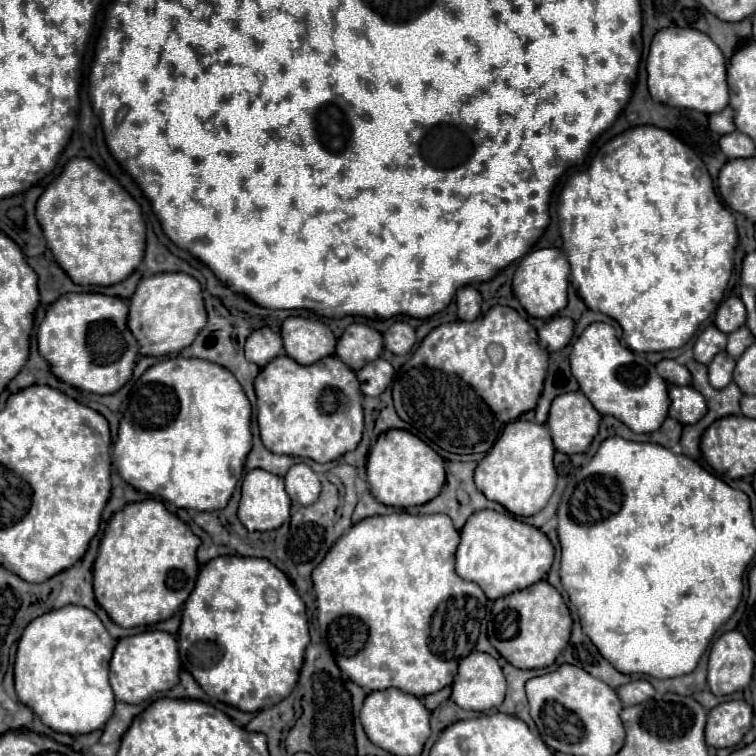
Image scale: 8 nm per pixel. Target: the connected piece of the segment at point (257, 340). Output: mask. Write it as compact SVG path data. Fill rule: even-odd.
M270 327L252 331L252 335L246 341L244 351L246 351L248 361L264 367L264 365L268 365L274 357L278 357L284 351L282 337L278 333L274 333Z

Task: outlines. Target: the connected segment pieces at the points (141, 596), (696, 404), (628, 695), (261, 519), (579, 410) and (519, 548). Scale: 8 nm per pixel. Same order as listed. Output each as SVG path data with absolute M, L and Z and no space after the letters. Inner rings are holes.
M146 499L140 503L126 505L124 509L112 515L100 541L98 559L94 563L96 601L120 627L154 625L170 619L178 611L178 607L188 599L188 593L192 593L194 589L194 581L200 569L196 559L198 547L200 539L190 531L190 527L182 519L172 515L160 501Z
M670 387L670 417L682 425L694 425L706 415L706 401L700 391L688 387Z
M644 679L632 681L632 683L626 683L618 689L618 697L624 703L624 707L638 705L640 701L648 701L648 697L654 697L654 687Z
M252 469L242 481L238 517L250 532L278 529L290 517L291 500L284 491L284 479L264 469Z
M582 391L564 393L554 399L546 421L554 447L562 453L586 453L598 433L600 413Z
M476 511L460 533L462 541L456 551L456 573L466 581L478 583L490 601L546 579L554 559L554 547L540 529L522 523L512 515Z

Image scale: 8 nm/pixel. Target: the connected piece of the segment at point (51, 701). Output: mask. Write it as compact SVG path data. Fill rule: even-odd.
M66 605L64 609L56 609L56 611L50 611L50 613L44 613L40 617L36 617L28 629L24 629L20 641L18 641L18 653L16 653L16 659L14 664L14 681L15 681L15 691L18 693L18 699L30 707L34 711L34 715L40 717L40 721L50 727L52 731L56 733L66 733L66 735L86 735L86 733L92 733L92 731L98 731L106 725L106 721L110 719L112 711L114 711L114 693L112 693L112 687L108 683L108 663L112 659L112 651L114 651L114 645L116 645L116 639L106 631L104 623L98 619L96 613L92 613L90 609L86 607L80 607L80 605Z

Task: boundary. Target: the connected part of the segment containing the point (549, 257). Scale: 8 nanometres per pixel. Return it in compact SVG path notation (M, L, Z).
M538 249L538 251L530 251L526 253L514 273L512 279L512 289L516 299L520 301L520 305L538 319L550 319L556 313L560 313L566 303L568 303L568 259L564 257L564 253L560 249Z

